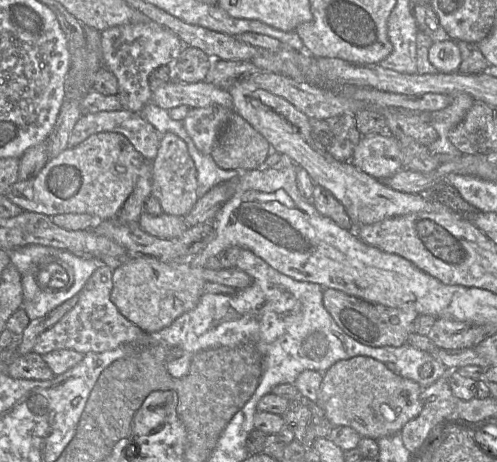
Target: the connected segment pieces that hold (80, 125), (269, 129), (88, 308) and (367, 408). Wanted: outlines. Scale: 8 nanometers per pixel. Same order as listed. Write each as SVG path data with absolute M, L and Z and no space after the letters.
M122 108L117 111L82 114L70 135L68 147L75 147L89 136L100 132L123 134L150 162L158 154L162 137L157 129L139 113Z
M246 81L232 85L229 93L233 99L233 111L249 122L270 143L273 151L290 158L297 167L307 171L315 185L329 191L345 207L354 228L412 213L450 210L428 194L393 190L352 163L333 158L313 137L309 117L285 98Z
M100 264L78 293L78 302L56 324L42 332L32 351L39 355L71 349L82 354L105 352L122 345L146 345L155 343L146 332L124 317L111 300L113 269Z
M356 356L339 360L323 374L318 392L318 404L333 426L349 426L361 437L375 440L398 434L403 426L416 418L423 406L419 383L391 372L374 358Z

